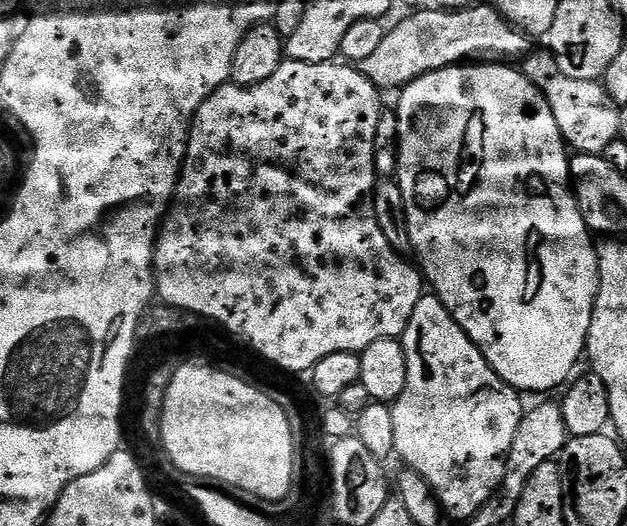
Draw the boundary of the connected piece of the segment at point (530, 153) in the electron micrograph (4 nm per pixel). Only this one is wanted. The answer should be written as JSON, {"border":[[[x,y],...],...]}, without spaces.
{"border":[[[479,62],[434,70],[399,89],[398,96],[400,101],[394,109],[398,137],[394,179],[400,185],[398,196],[402,201],[403,223],[404,220],[408,223],[408,240],[412,243],[413,250],[420,255],[419,267],[422,269],[427,287],[439,298],[442,306],[446,306],[454,322],[462,326],[462,330],[471,338],[474,346],[478,346],[478,350],[498,374],[498,378],[505,380],[510,387],[521,394],[527,394],[548,392],[551,388],[558,387],[560,383],[563,385],[577,371],[576,363],[582,360],[586,352],[592,311],[596,305],[600,285],[600,267],[596,257],[597,245],[595,243],[592,245],[593,233],[589,232],[580,213],[580,207],[576,204],[568,170],[570,152],[558,130],[558,122],[554,122],[550,102],[546,102],[538,86],[527,80],[519,67]]]}

